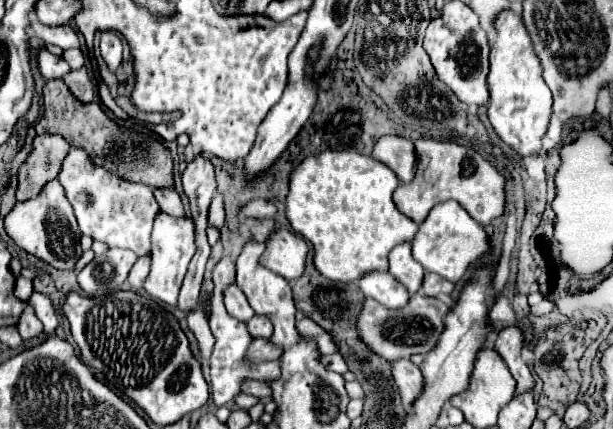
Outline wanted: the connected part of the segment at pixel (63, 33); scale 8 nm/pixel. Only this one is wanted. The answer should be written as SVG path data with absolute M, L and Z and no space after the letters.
M32 20L32 30L34 30L36 38L40 38L48 44L56 44L60 48L78 46L78 34L76 34L74 26L44 26L38 20Z

